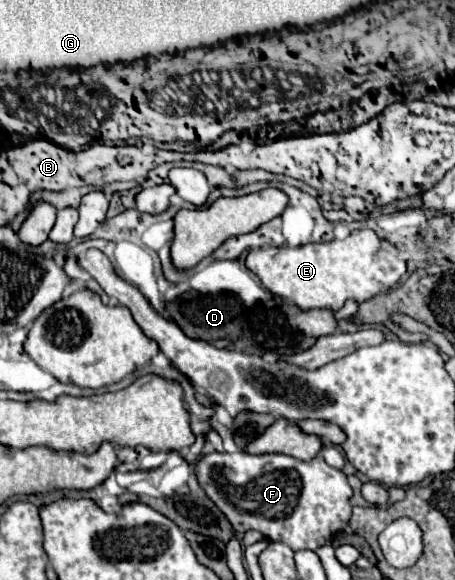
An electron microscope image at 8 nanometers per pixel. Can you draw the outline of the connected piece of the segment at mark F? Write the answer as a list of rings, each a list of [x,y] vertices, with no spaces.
[[[210,451],[196,463],[194,469],[200,485],[204,487],[206,495],[218,505],[218,509],[226,515],[238,535],[246,533],[248,529],[256,529],[272,541],[282,541],[292,551],[300,549],[318,549],[324,543],[330,543],[332,537],[346,529],[348,519],[352,517],[352,487],[348,485],[346,475],[340,469],[326,465],[324,457],[318,455],[310,461],[302,461],[282,453],[264,453],[252,455],[246,451],[236,453],[220,453]]]

